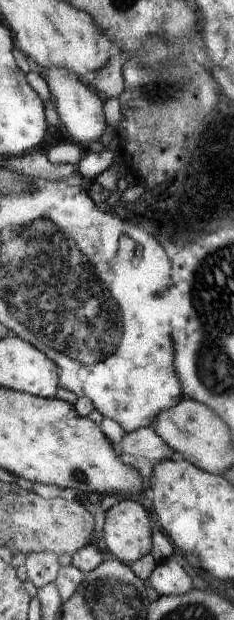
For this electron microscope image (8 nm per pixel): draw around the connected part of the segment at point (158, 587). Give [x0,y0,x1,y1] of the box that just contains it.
[149,558,193,597]

